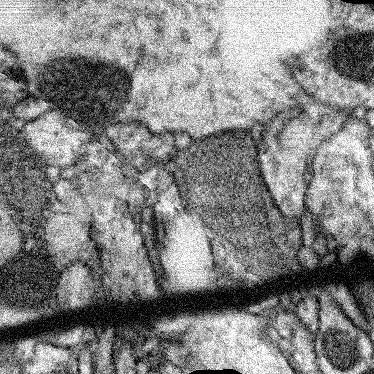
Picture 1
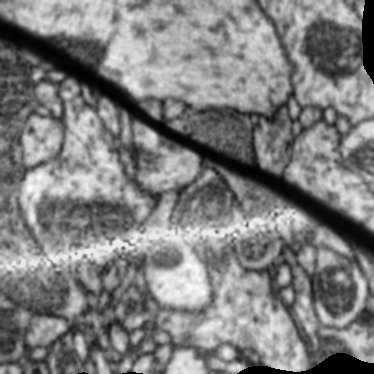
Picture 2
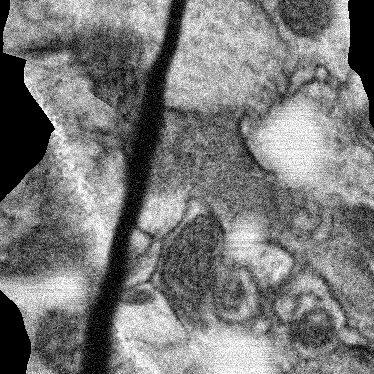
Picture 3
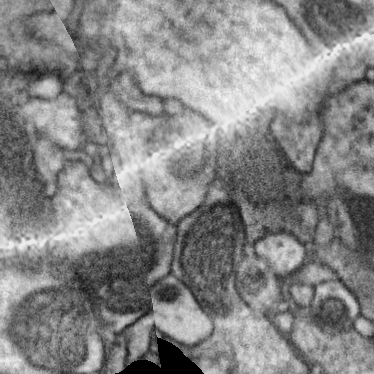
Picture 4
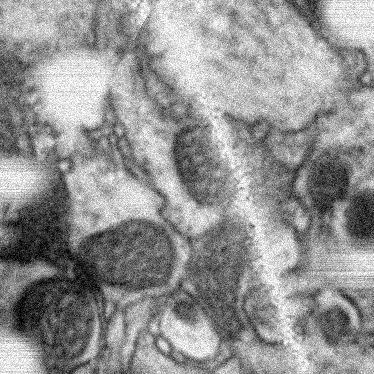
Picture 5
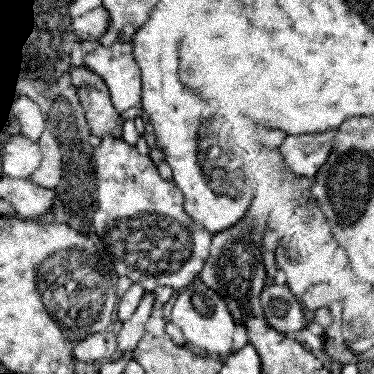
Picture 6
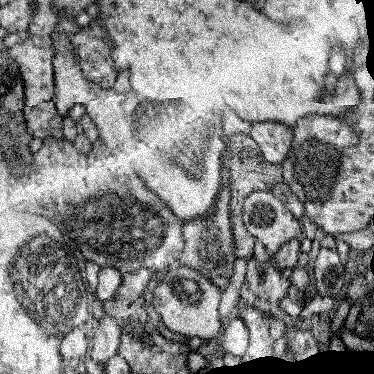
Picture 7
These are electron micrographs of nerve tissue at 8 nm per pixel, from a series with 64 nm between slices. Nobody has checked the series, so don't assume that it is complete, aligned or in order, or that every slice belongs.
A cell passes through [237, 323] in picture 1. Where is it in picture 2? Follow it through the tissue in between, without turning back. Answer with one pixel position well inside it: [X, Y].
[245, 310]

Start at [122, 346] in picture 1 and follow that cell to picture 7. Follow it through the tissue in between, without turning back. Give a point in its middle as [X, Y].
[117, 370]

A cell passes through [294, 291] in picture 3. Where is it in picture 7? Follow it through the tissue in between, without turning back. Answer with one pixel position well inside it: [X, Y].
[289, 256]

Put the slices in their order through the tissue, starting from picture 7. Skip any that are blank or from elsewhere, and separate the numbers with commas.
7, 6, 5, 4, 3, 2, 1

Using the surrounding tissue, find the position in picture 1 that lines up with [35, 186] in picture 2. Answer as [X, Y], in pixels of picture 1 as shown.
[73, 278]

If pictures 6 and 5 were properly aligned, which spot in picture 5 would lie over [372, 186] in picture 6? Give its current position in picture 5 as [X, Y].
[348, 173]

